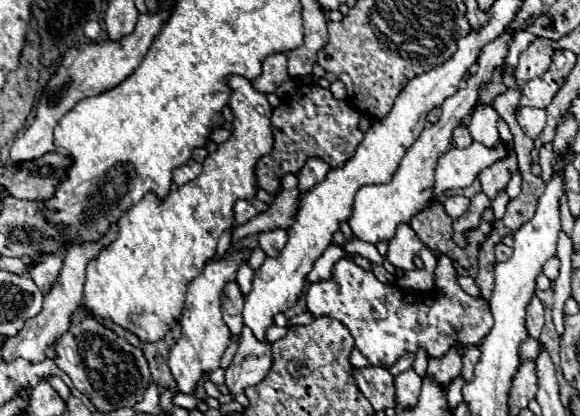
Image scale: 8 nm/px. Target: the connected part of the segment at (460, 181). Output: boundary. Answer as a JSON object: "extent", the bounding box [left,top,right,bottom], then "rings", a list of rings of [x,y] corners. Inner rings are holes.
{"extent":[435,140,509,194],"rings":[[[503,140],[493,148],[487,148],[481,142],[473,142],[465,150],[451,148],[447,154],[441,156],[435,168],[435,194],[471,186],[481,170],[507,158],[507,154],[509,142]]]}

